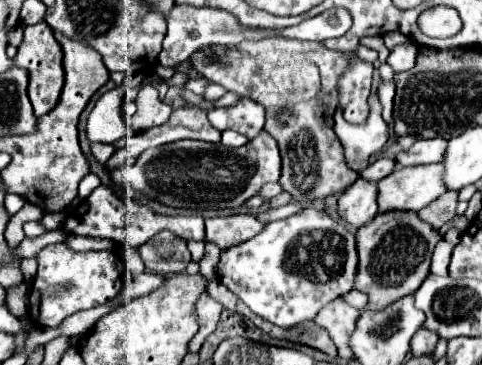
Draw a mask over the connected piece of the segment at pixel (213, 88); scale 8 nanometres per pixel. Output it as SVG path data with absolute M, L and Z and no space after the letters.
M206 80L206 82L208 82L208 84L206 84L206 92L204 92L204 98L206 98L206 100L214 102L216 98L220 98L220 96L224 96L224 94L226 94L226 90L224 90L220 84L210 82L210 80Z

